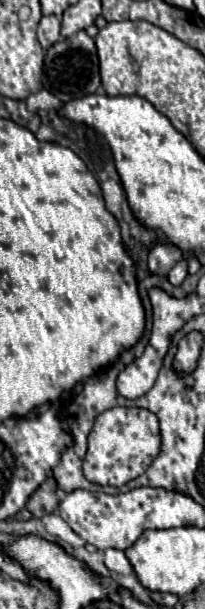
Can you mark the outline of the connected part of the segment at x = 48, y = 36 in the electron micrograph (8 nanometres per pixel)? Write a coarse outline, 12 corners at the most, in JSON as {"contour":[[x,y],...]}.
{"contour":[[42,16],[38,42],[44,50],[61,40],[61,19]]}

